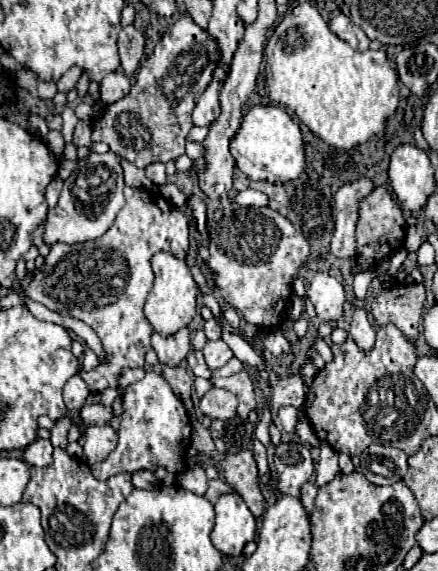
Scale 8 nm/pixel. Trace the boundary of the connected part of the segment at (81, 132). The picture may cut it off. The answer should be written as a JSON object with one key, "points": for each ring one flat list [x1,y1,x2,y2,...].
{"points":[[79,120,76,129,74,129,74,139,72,143,76,147,87,147,89,150,103,154,109,151,108,145,105,143,95,143,91,139,92,125,90,120]]}

